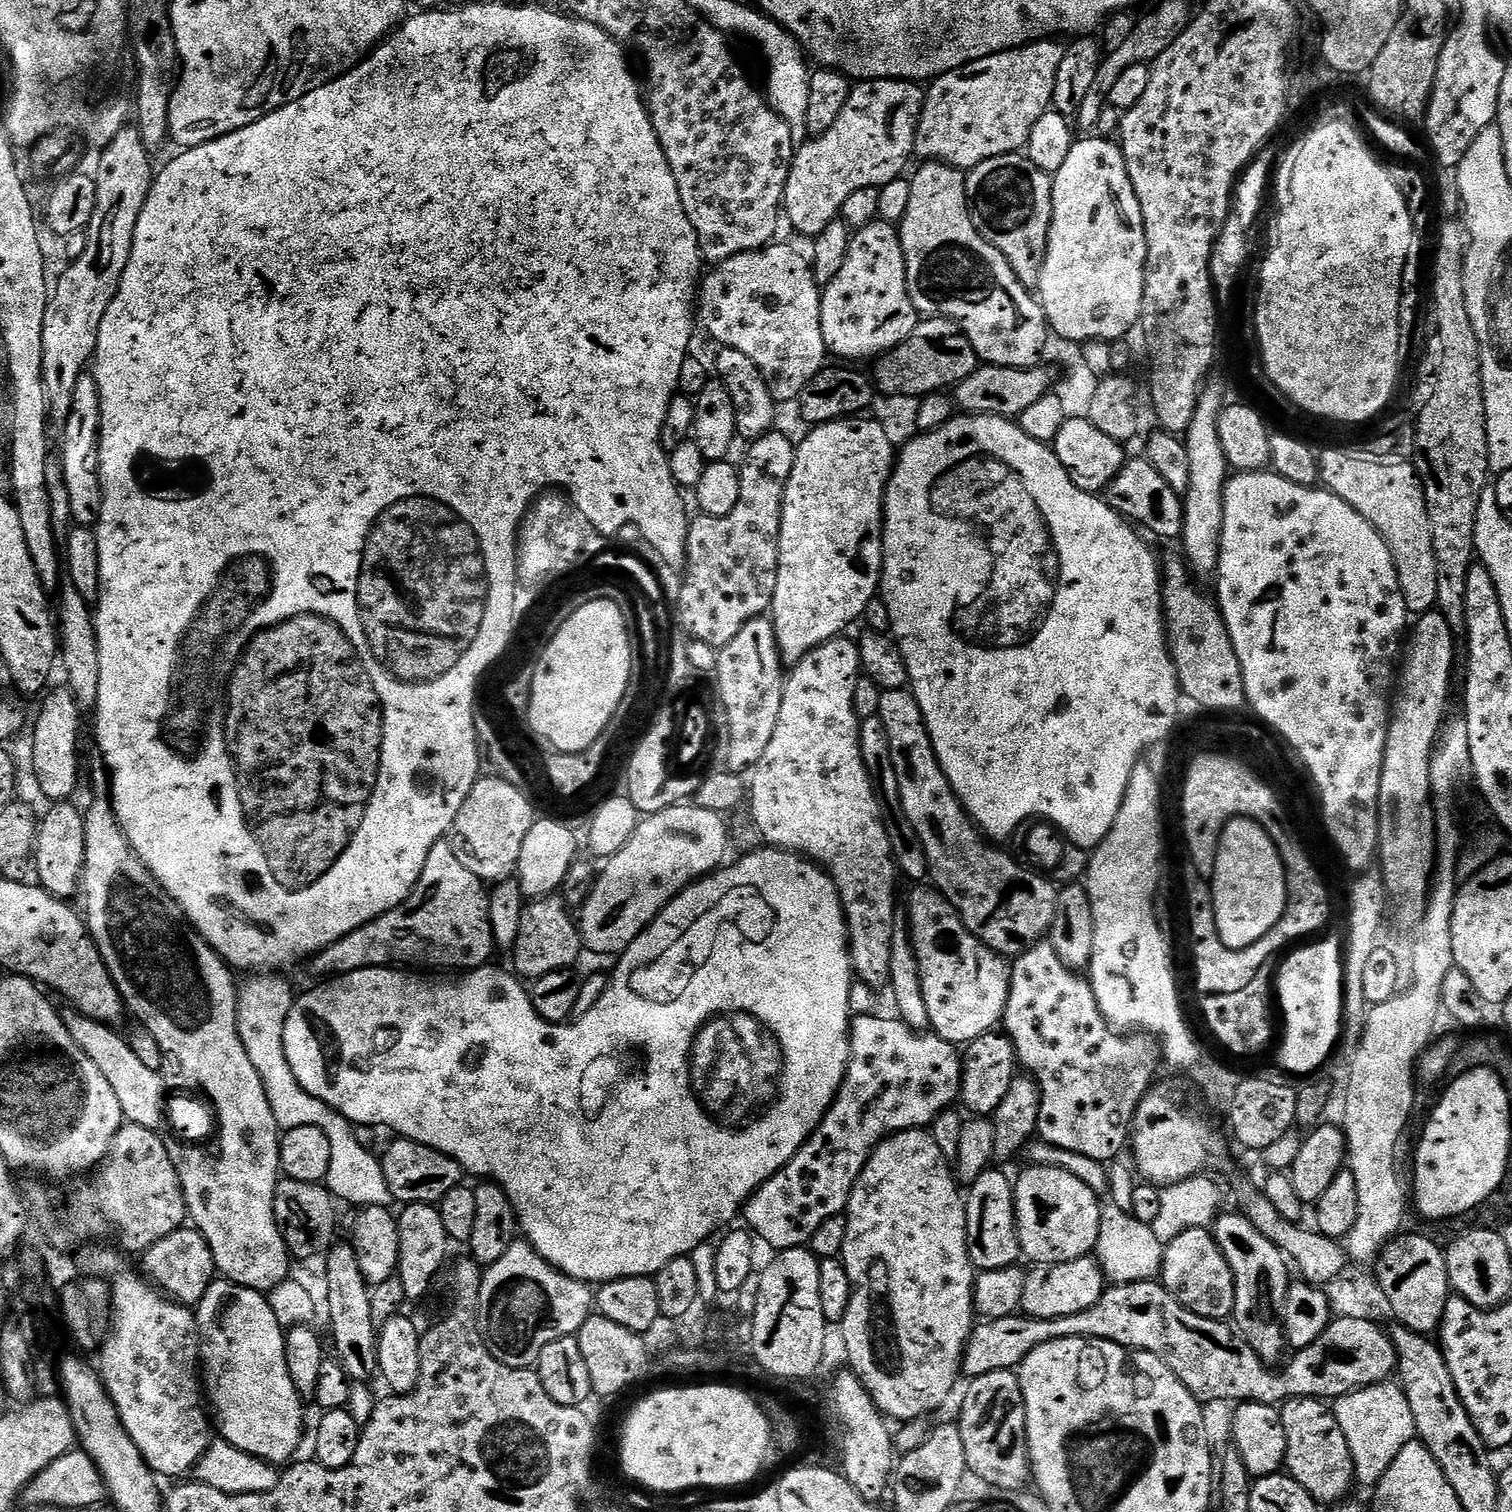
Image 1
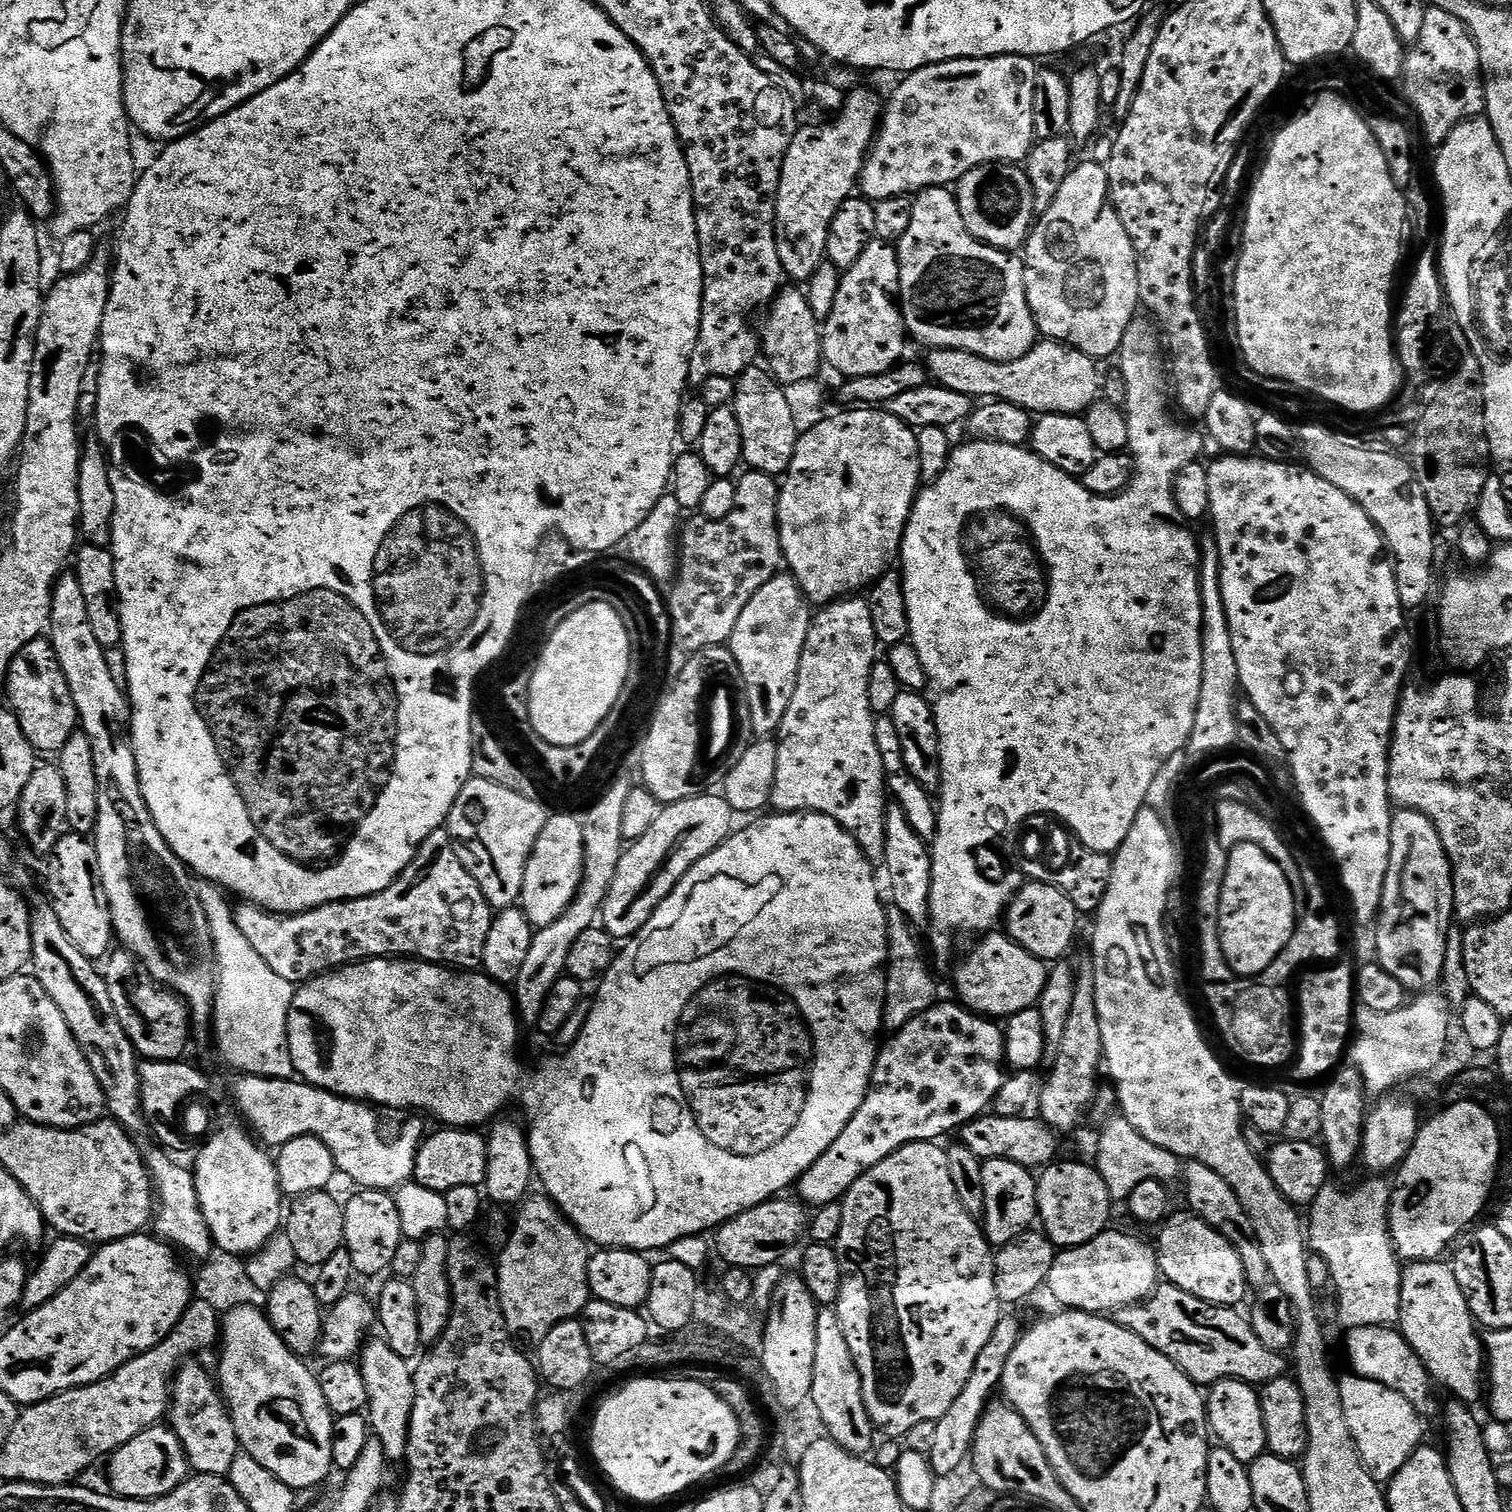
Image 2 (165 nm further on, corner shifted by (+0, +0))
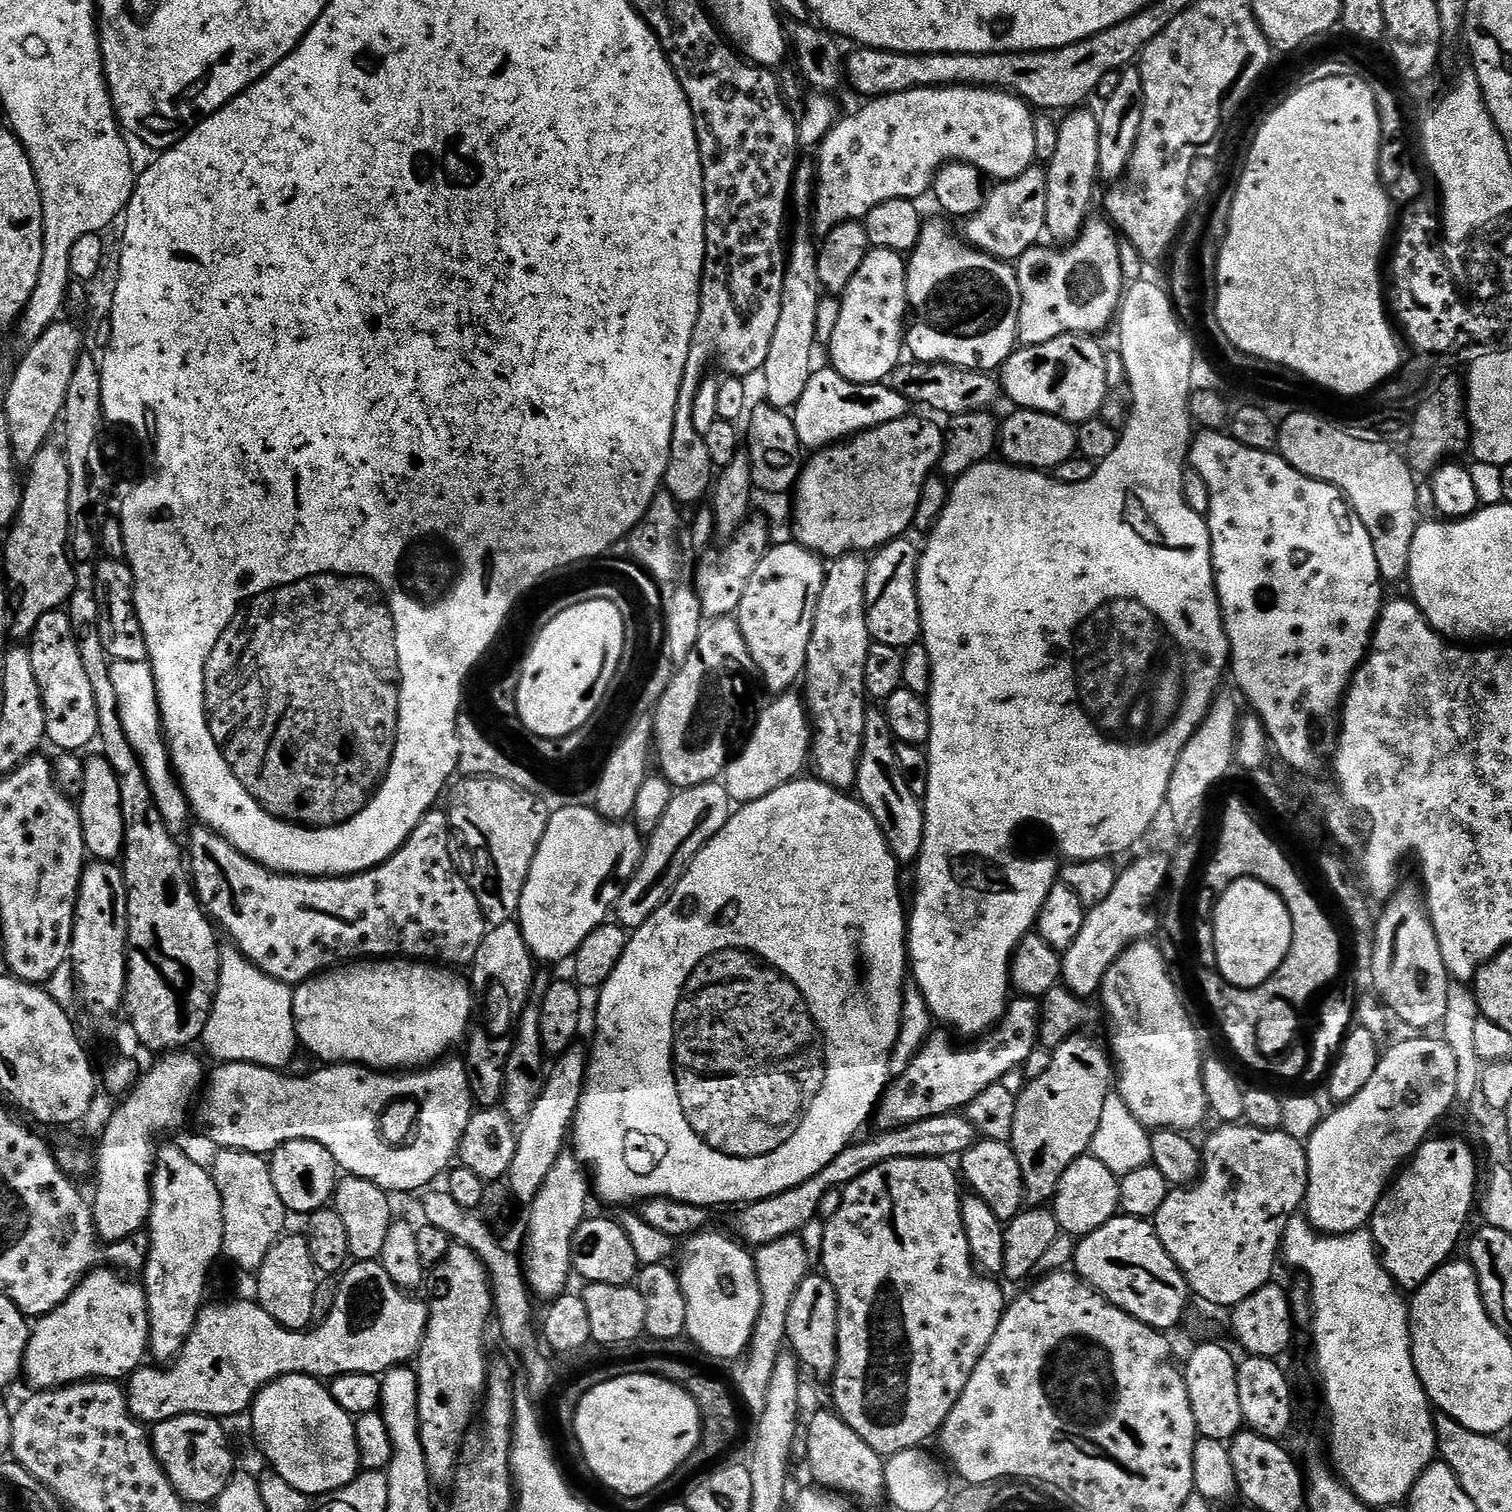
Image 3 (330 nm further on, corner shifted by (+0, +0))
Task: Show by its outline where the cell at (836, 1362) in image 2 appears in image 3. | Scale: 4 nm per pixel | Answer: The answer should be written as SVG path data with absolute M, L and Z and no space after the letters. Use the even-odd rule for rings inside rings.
M809 1274L798 1286L790 1314L786 1318L786 1344L805 1369L813 1368L820 1376L831 1377L838 1358L838 1318L840 1307L834 1286L823 1274Z

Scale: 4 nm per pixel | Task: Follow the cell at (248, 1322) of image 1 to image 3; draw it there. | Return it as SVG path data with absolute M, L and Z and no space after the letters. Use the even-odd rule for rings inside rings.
M283 1376L264 1387L252 1402L252 1432L272 1463L271 1471L309 1498L323 1498L360 1475L356 1421L314 1376Z

